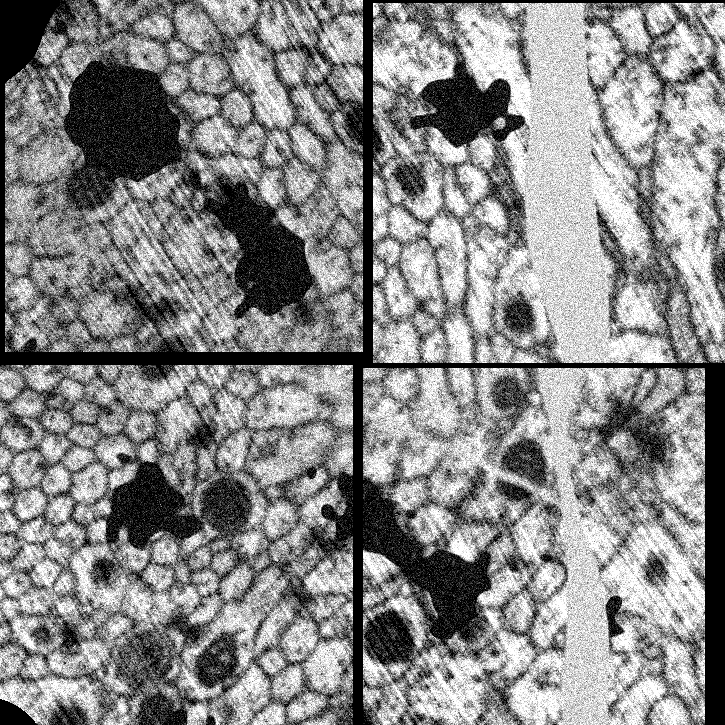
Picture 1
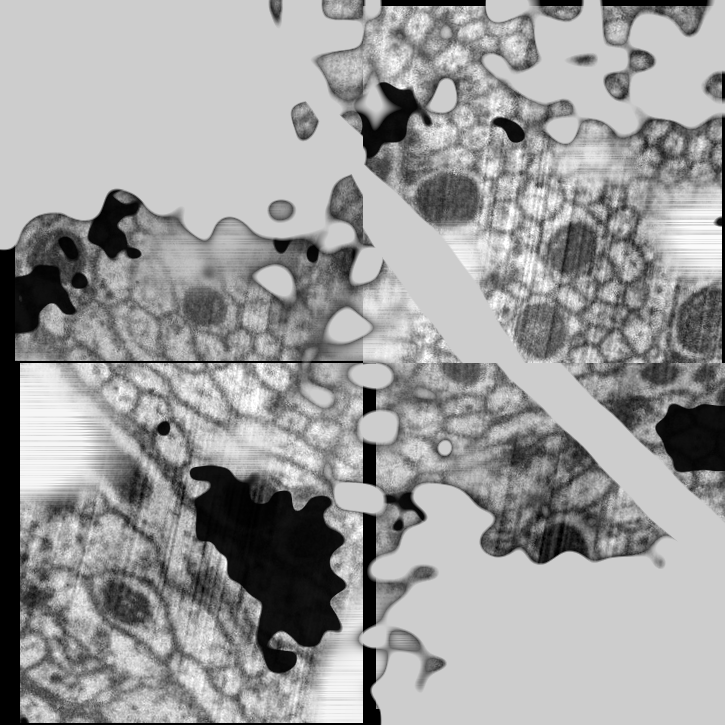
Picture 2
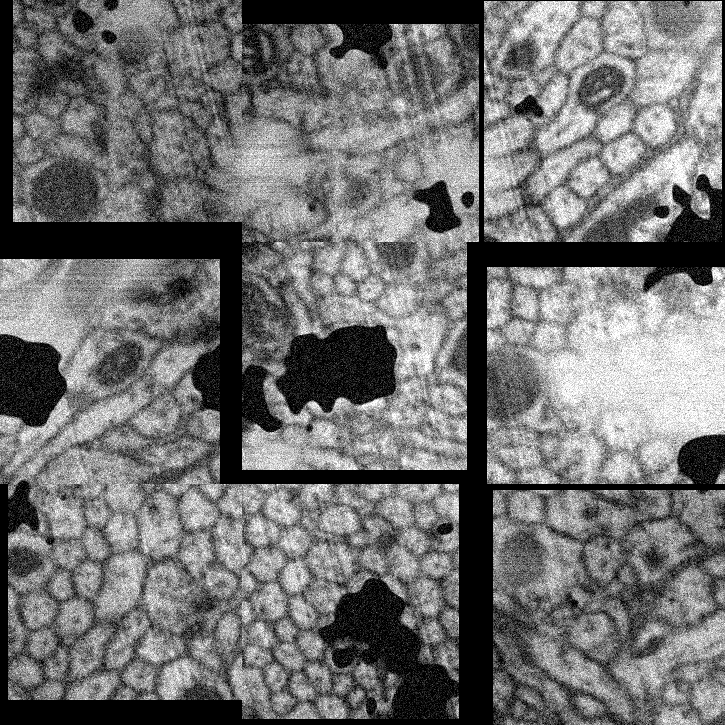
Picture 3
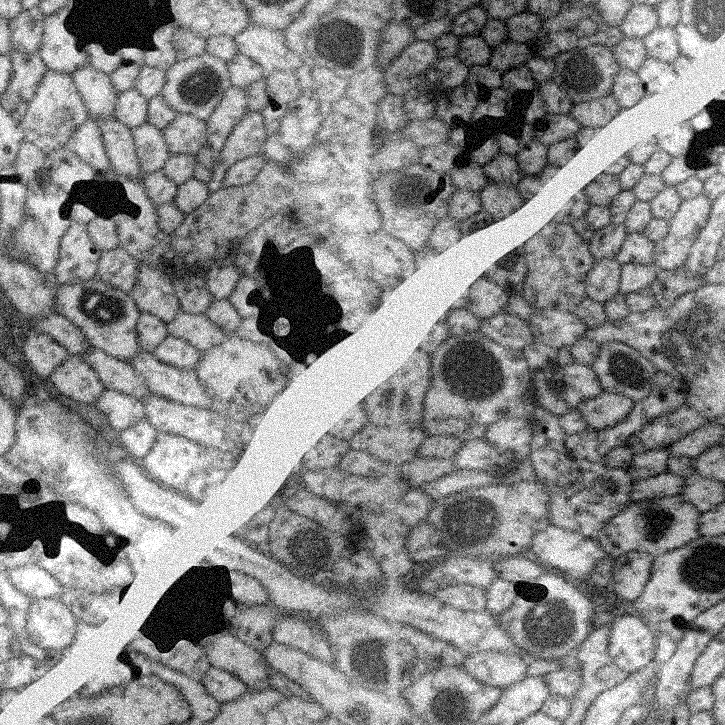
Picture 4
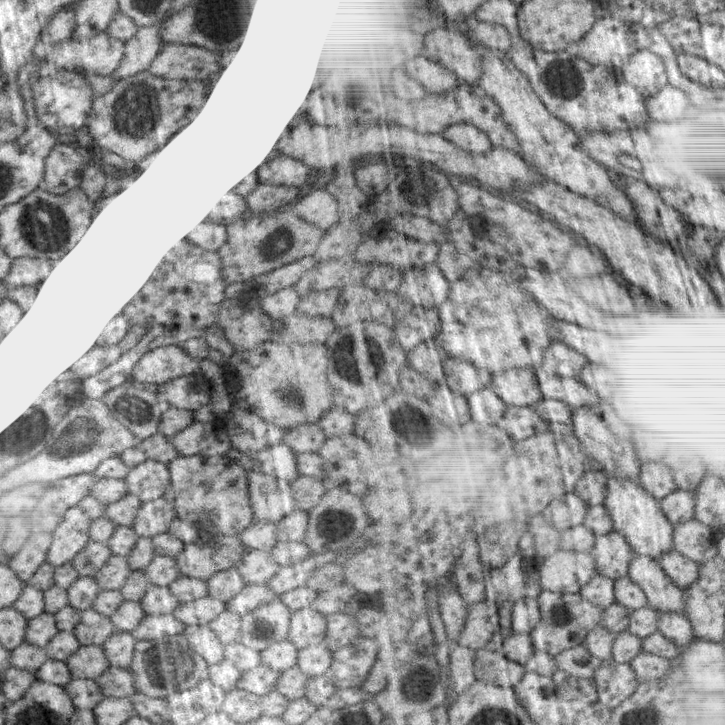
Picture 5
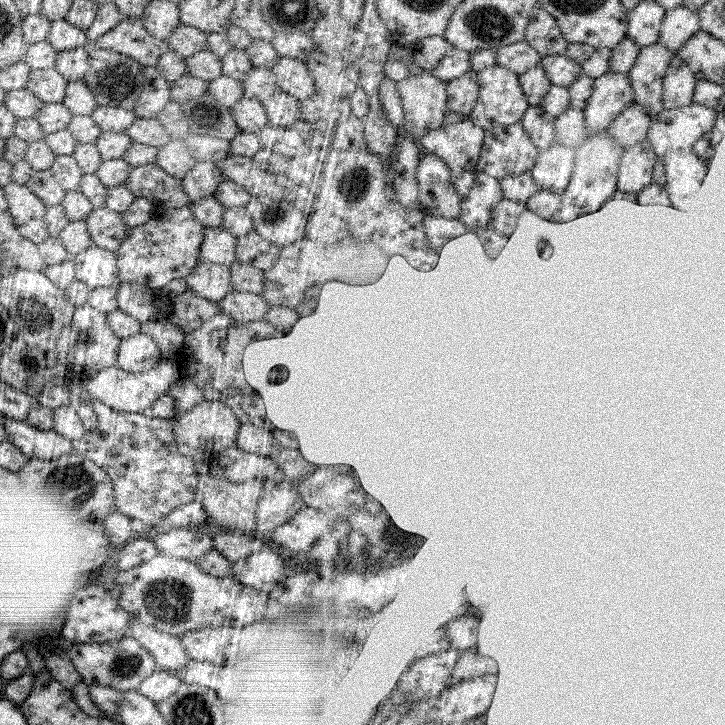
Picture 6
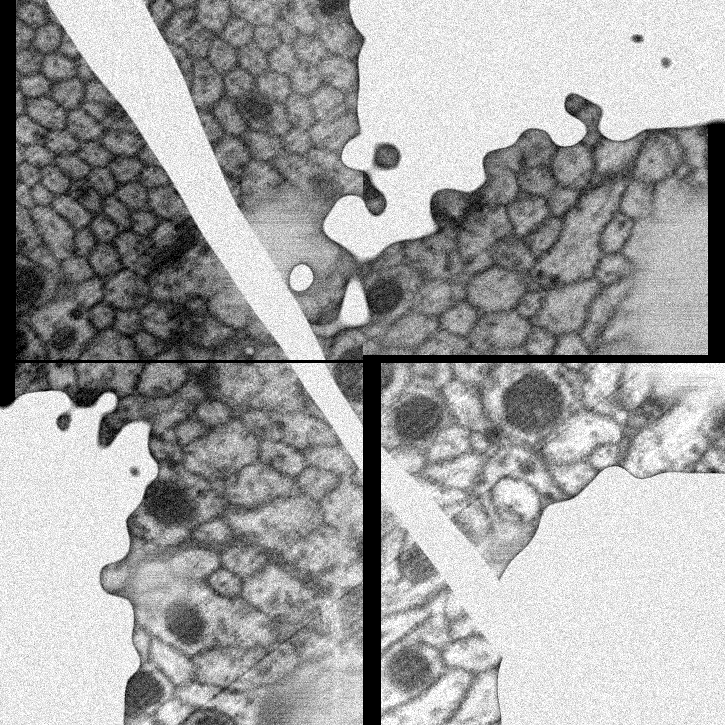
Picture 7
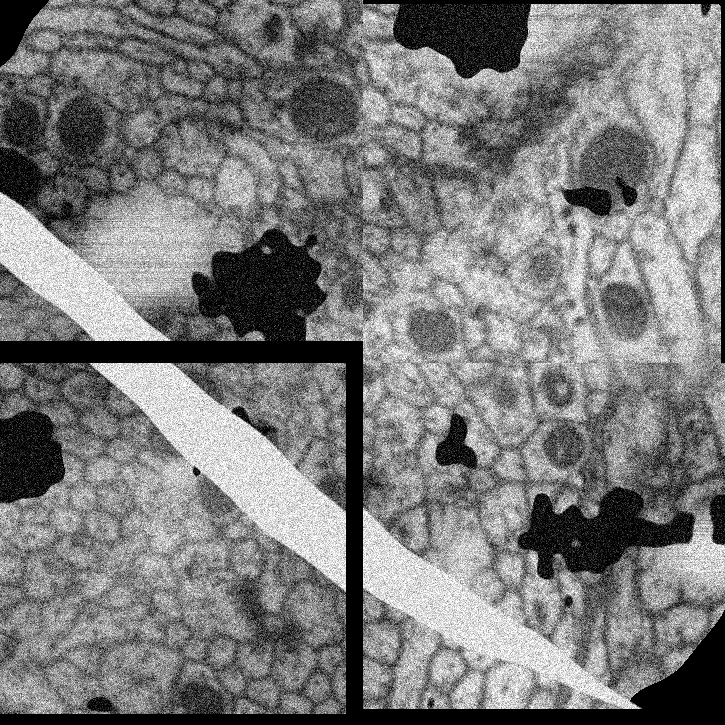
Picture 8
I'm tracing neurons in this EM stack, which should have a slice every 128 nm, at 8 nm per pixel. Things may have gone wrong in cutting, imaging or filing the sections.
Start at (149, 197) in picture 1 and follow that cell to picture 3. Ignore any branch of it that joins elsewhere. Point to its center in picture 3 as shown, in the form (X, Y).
(227, 78)

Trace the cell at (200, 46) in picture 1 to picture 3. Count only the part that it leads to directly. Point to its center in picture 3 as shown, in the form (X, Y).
(121, 531)

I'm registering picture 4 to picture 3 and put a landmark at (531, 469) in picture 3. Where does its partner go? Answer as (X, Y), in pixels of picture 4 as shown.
(446, 454)

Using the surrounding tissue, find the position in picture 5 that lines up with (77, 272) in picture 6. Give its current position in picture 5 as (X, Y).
(128, 471)

